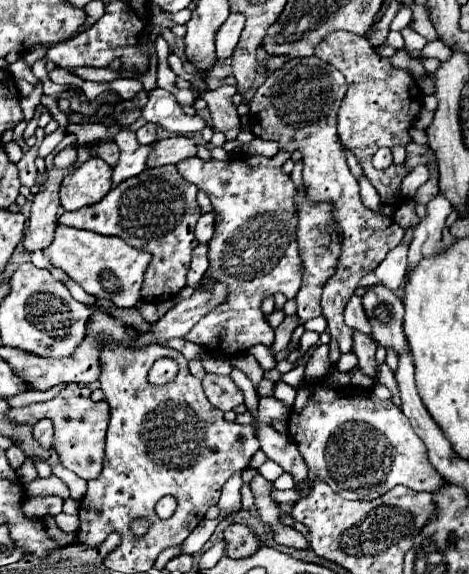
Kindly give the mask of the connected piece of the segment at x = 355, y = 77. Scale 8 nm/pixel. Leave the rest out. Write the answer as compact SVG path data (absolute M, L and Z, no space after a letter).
M349 32L329 34L329 38L325 38L321 46L317 46L315 56L335 66L347 80L347 94L337 114L337 132L341 142L353 150L363 168L363 174L377 188L381 200L385 204L399 204L399 184L405 178L407 168L391 166L385 170L377 170L373 168L371 158L381 146L407 146L407 142L411 140L409 128L413 126L423 106L423 94L421 98L401 98L401 94L407 92L415 84L415 80L409 76L409 72L391 66L387 58L379 56L363 36Z

